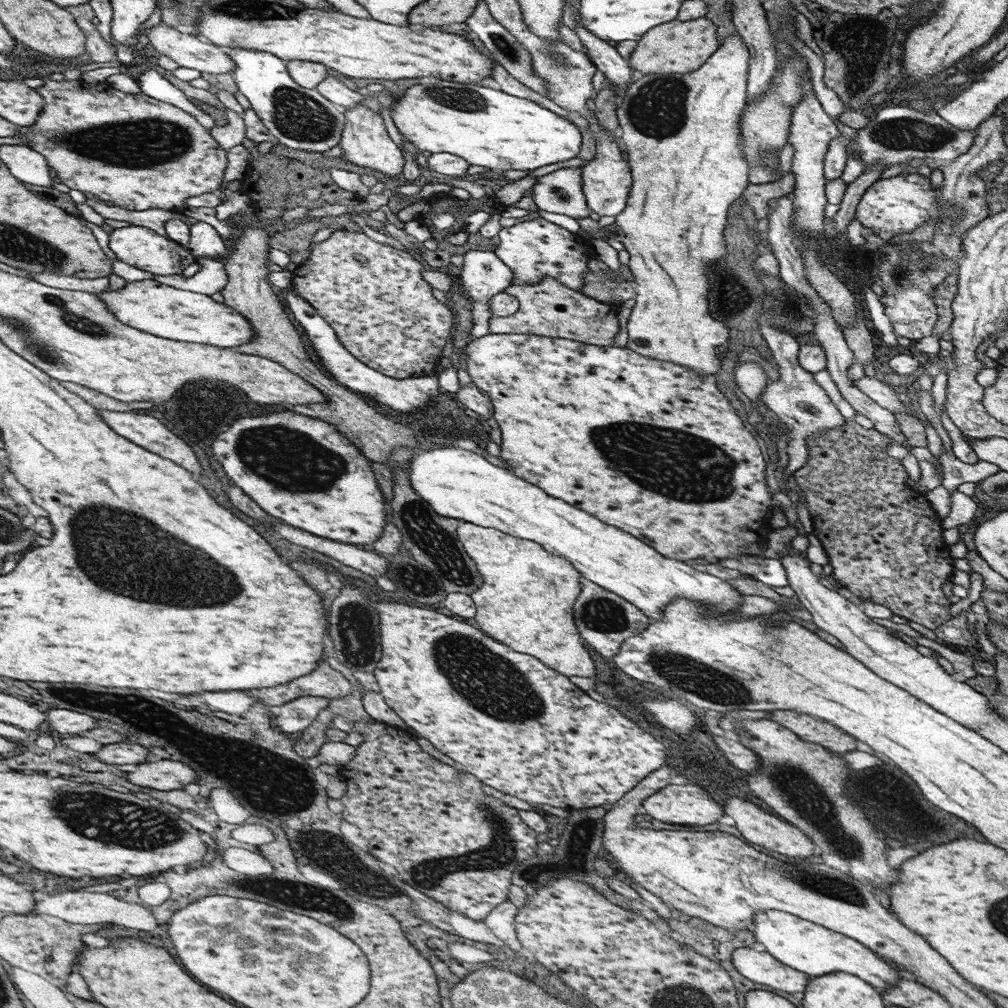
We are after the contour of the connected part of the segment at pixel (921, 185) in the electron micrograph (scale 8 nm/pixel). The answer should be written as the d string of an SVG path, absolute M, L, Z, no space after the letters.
M916 171L878 179L861 196L855 216L865 228L878 233L879 237L892 239L900 233L912 233L927 220L937 218L941 206L937 191L928 177Z

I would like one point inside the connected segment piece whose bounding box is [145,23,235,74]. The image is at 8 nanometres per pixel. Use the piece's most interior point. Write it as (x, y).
(190, 51)

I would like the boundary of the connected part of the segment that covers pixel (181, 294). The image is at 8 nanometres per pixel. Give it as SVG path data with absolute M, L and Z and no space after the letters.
M156 279L130 282L120 290L105 290L98 296L124 324L168 340L233 348L248 344L255 336L251 321L224 302L162 284Z

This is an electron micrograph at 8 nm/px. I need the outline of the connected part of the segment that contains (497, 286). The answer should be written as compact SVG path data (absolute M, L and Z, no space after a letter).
M469 250L463 254L464 262L460 278L462 286L469 292L469 295L474 300L473 303L473 327L469 332L468 341L466 344L486 336L489 333L489 320L493 316L489 305L489 300L500 294L504 289L512 285L513 270L504 264L494 251Z

